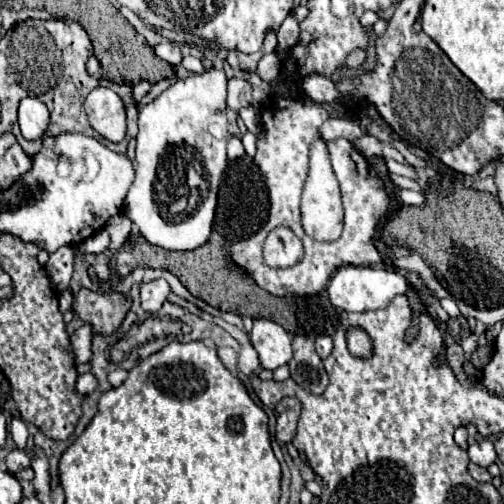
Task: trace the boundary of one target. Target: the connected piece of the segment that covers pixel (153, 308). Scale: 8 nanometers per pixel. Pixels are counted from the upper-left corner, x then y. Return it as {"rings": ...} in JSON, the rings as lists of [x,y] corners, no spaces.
{"rings":[[[163,278],[141,284],[141,308],[147,312],[157,312],[161,308],[161,304],[167,300],[169,292],[171,292],[171,288],[169,288],[167,280],[163,280]]]}

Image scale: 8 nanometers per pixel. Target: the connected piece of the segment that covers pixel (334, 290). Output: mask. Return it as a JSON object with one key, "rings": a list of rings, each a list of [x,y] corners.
{"rings":[[[343,266],[335,272],[335,276],[327,286],[331,304],[347,312],[367,312],[367,310],[385,308],[397,294],[405,294],[407,290],[409,284],[401,274],[375,266]]]}

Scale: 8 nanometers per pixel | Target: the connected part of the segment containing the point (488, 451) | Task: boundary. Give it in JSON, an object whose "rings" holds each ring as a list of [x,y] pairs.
{"rings":[[[481,440],[477,444],[471,444],[467,448],[467,452],[469,452],[469,460],[475,462],[477,466],[483,466],[483,468],[487,468],[489,464],[493,464],[497,460],[497,454],[495,454],[491,440]]]}

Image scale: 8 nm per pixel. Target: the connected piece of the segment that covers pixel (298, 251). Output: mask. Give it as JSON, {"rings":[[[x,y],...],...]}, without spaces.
{"rings":[[[273,228],[263,246],[263,260],[269,268],[287,270],[303,258],[303,244],[289,228]]]}

